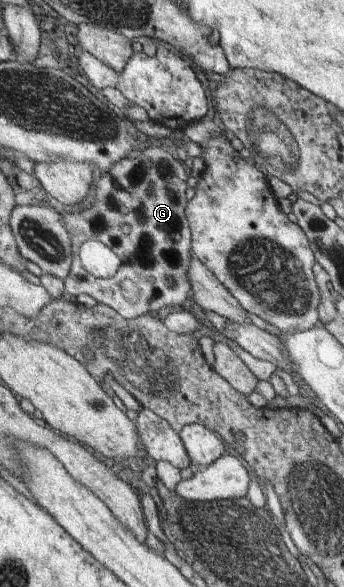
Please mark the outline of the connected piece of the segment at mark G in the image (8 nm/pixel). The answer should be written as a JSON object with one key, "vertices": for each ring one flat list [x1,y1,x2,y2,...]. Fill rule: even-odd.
{"vertices":[[157,146,140,150,129,160,120,160,108,173,101,173,92,207,63,214,62,223,73,245,70,273,63,280,64,290,76,297,80,294,92,296,98,303,109,305,126,319,135,319,147,313,156,315,165,306,187,306,187,296,192,292,188,270,193,256,190,252,192,234,186,219,186,206,189,202,185,195,189,188,187,178,189,170,184,163],[86,240,102,242,120,258,119,268,113,277,101,279,83,268,78,251]]}

